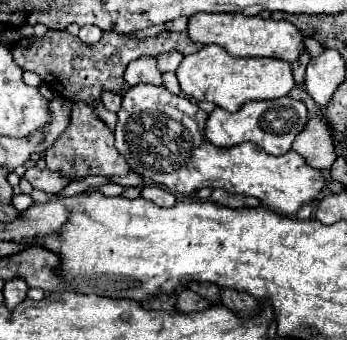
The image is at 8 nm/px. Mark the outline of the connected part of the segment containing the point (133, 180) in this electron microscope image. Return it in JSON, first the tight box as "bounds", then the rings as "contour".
{"bounds":[111,173,143,187],"contour":[[[127,173],[125,177],[111,177],[111,181],[113,183],[117,183],[117,185],[123,185],[123,187],[143,187],[143,179],[141,179],[141,175],[137,175],[137,173]]]}

